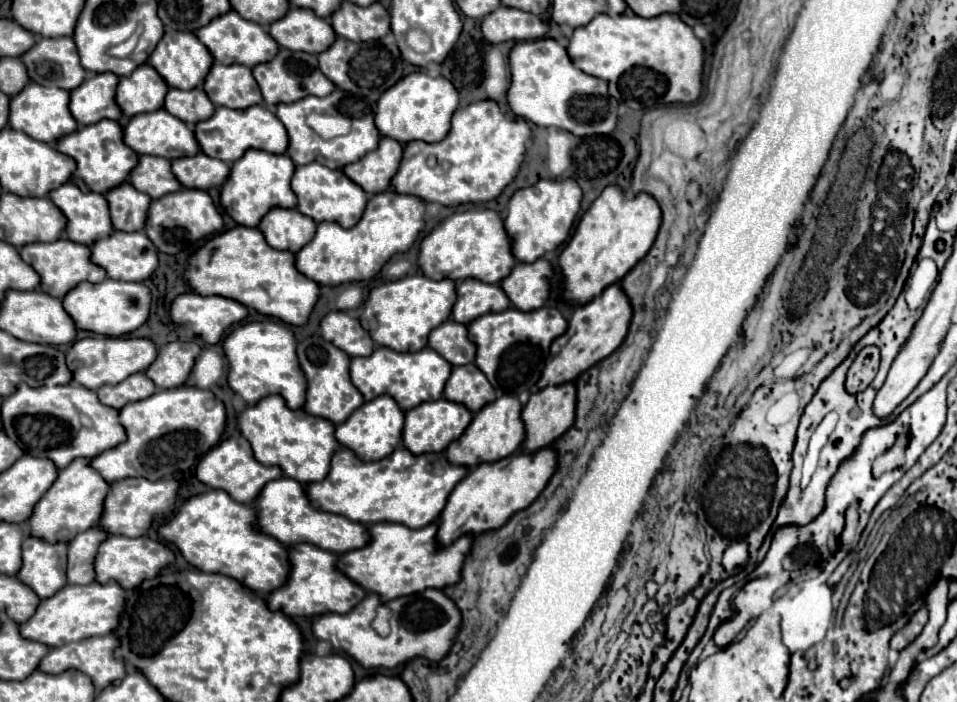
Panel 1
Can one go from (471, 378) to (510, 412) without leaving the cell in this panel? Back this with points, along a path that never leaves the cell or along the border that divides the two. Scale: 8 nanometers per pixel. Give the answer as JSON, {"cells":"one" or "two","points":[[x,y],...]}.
{"cells":"two","points":[[473,415],[476,415],[476,412],[479,412],[484,406],[497,400],[497,397]]}

